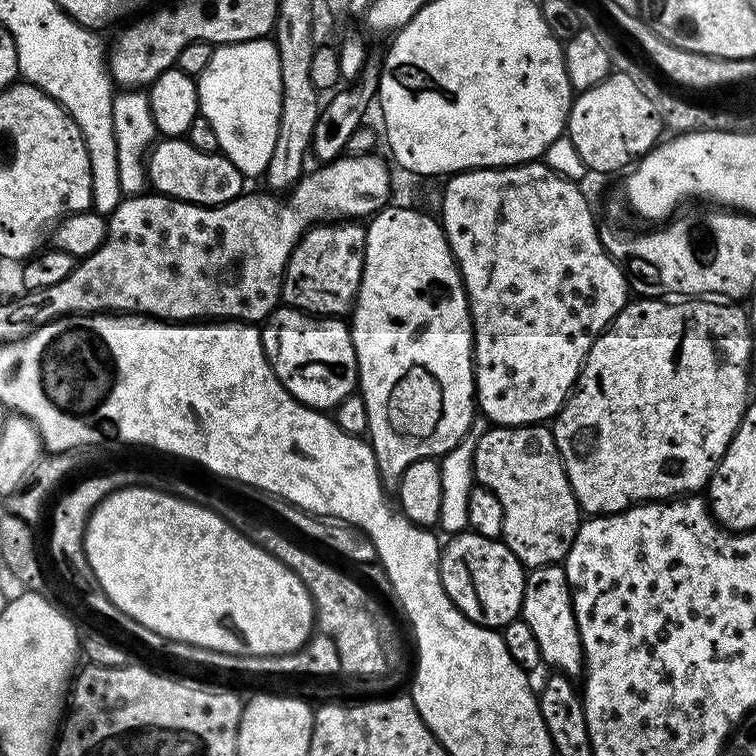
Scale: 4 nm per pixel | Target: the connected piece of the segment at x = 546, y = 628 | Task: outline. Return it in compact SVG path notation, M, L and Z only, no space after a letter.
M543 564L540 568L531 569L524 577L524 601L520 615L534 634L538 642L541 661L553 670L559 670L569 678L576 678L582 672L582 649L578 622L574 618L572 609L572 594L568 586L568 579L560 564Z

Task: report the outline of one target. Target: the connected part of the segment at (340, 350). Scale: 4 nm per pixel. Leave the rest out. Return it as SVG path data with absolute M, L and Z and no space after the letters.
M278 306L263 321L260 337L268 365L274 370L278 382L282 382L284 389L298 402L317 410L335 410L344 399L357 391L358 377L352 330L343 319L313 316L299 312L297 308Z

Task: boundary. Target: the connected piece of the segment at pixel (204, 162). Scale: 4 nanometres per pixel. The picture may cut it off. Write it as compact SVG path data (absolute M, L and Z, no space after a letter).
M164 138L159 141L155 145L154 148L154 154L156 152L156 157L151 157L150 160L150 184L151 187L155 189L157 193L163 194L165 196L173 196L176 200L188 200L192 204L207 204L209 206L214 204L225 204L226 202L230 202L232 199L234 199L235 196L241 195L245 191L244 184L246 184L246 177L240 173L238 169L235 168L235 166L226 159L223 154L217 154L214 152L203 152L202 150L194 150L194 146L190 146L188 144L187 139L184 138Z

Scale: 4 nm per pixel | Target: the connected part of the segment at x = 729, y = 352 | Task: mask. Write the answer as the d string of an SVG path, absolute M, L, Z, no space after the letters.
M636 298L625 304L611 324L597 336L584 360L572 395L564 401L550 424L556 449L560 452L560 461L564 464L564 473L568 476L572 492L580 503L581 513L589 517L615 516L633 504L659 502L699 493L712 479L716 464L737 439L736 431L739 430L740 423L741 428L745 423L744 411L748 408L748 363L752 360L754 329L749 313L743 307L740 309L740 306L739 303L721 302L716 298L684 298L679 302L669 302L664 298Z

